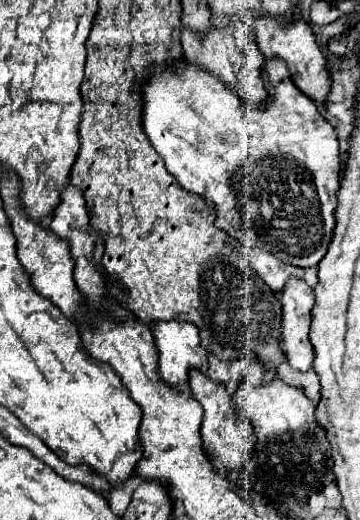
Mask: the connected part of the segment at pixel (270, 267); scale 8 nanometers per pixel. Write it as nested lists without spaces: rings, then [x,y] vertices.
[[[244,247],[242,253],[250,259],[254,271],[258,273],[258,277],[270,287],[270,291],[274,293],[280,293],[284,291],[286,283],[290,277],[296,277],[296,279],[304,279],[304,269],[298,269],[298,267],[292,267],[288,263],[282,263],[278,261],[274,255],[258,249],[258,247]]]

